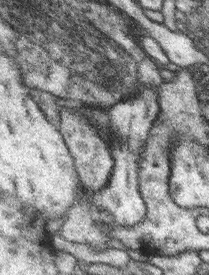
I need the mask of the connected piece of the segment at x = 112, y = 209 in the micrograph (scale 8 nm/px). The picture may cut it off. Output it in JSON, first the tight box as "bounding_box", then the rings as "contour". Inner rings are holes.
{"bounding_box":[94,84,161,226],"contour":[[[148,84],[138,98],[130,98],[111,108],[111,128],[117,130],[115,140],[118,148],[117,151],[113,150],[116,166],[108,188],[94,196],[94,206],[99,211],[106,211],[112,215],[117,226],[133,226],[144,222],[148,216],[147,201],[140,190],[141,160],[152,129],[161,115],[161,109],[160,92],[153,84]]]}

